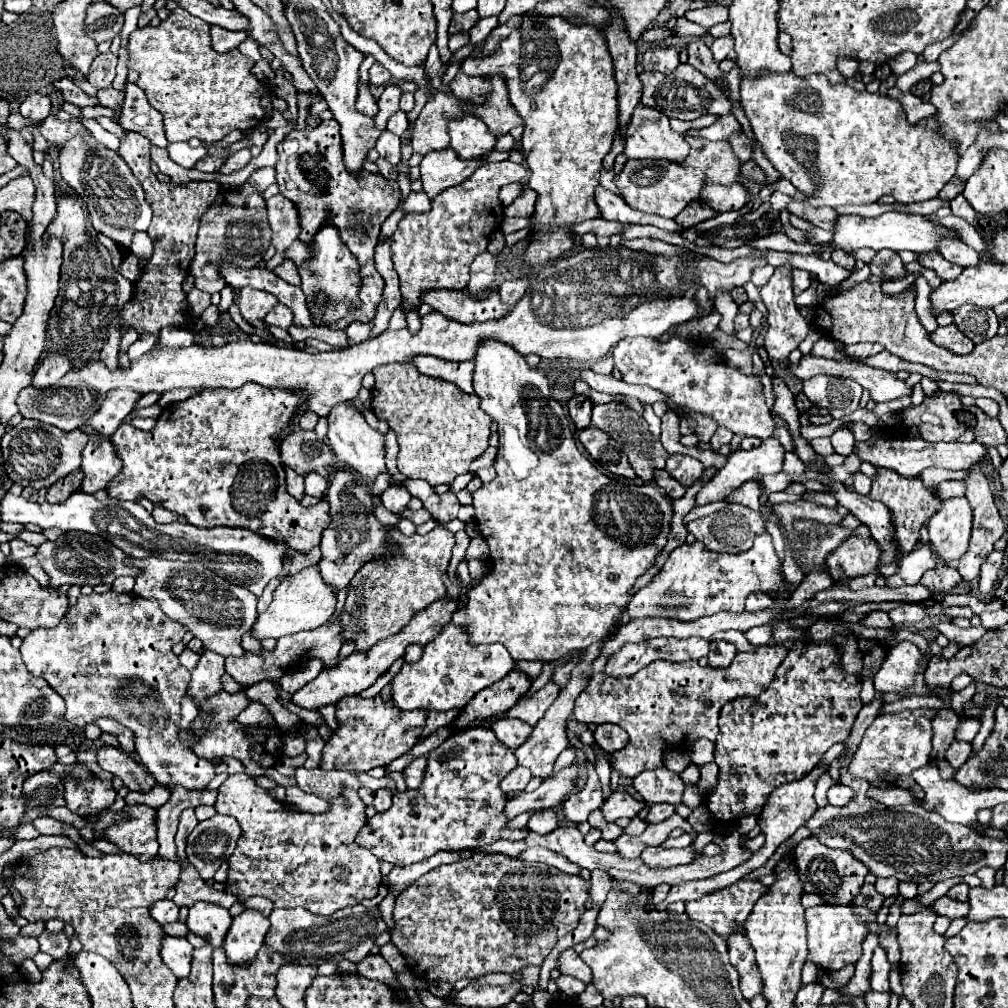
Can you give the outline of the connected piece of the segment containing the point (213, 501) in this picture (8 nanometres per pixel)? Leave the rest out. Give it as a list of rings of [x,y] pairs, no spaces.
[[[249,382],[243,384],[243,388],[235,390],[207,388],[183,402],[165,406],[151,432],[123,424],[111,436],[123,468],[107,486],[107,492],[111,498],[119,500],[137,500],[139,496],[145,496],[151,502],[161,500],[167,510],[185,516],[189,524],[203,528],[249,528],[265,538],[283,540],[293,550],[309,552],[311,548],[319,546],[323,528],[327,528],[327,524],[331,522],[329,504],[321,500],[319,504],[305,508],[301,502],[289,496],[285,488],[285,468],[279,456],[279,440],[275,438],[275,434],[285,434],[303,402],[303,396],[295,396],[295,392],[279,392],[277,388],[263,388],[261,384]]]

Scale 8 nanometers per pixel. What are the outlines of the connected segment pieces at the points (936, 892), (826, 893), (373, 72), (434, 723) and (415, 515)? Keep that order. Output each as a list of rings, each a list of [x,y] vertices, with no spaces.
[[[951,878],[947,880],[942,880],[934,884],[933,888],[925,894],[918,895],[917,900],[923,905],[928,906],[935,902],[937,899],[945,896],[949,889],[955,884],[963,882],[961,878]]]
[[[811,836],[801,840],[795,848],[791,848],[791,852],[787,854],[787,860],[791,860],[797,866],[797,874],[803,882],[805,892],[819,894],[823,898],[823,902],[827,902],[831,906],[851,904],[855,900],[855,896],[859,894],[859,890],[865,882],[865,876],[867,876],[867,866],[863,862],[853,858],[849,852],[827,848]]]
[[[375,62],[369,70],[369,78],[371,78],[371,84],[381,86],[381,84],[387,84],[391,80],[391,72],[387,68],[383,68],[379,62]]]
[[[455,710],[455,712],[429,712],[421,738],[429,736],[431,732],[437,732],[437,730],[443,728],[443,726],[447,726],[451,720],[455,720],[455,716],[457,716],[459,712],[461,712],[461,710]]]
[[[407,508],[407,510],[403,510],[403,512],[401,512],[401,516],[403,516],[403,518],[413,520],[413,524],[415,524],[415,526],[419,526],[419,524],[423,524],[423,522],[427,522],[427,520],[431,520],[431,518],[433,518],[433,516],[431,516],[431,514],[427,514],[427,512],[429,512],[429,510],[425,510],[425,508],[421,508],[421,510],[409,510],[409,508]]]

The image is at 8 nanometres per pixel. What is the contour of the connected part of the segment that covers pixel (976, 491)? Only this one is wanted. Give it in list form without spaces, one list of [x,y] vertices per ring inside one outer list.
[[[973,466],[973,472],[967,476],[967,492],[965,498],[969,500],[971,508],[973,508],[973,530],[971,530],[971,544],[969,550],[965,552],[965,556],[959,560],[959,574],[963,580],[975,580],[979,576],[979,566],[983,564],[983,560],[989,556],[989,552],[993,550],[993,544],[1003,536],[1005,530],[1005,522],[999,516],[999,510],[993,502],[993,494],[989,488],[987,478],[981,474],[979,466]]]

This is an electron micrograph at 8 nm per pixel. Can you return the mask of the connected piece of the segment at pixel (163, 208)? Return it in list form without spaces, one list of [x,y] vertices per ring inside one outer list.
[[[129,132],[127,140],[119,146],[119,156],[129,164],[133,176],[141,182],[145,190],[145,200],[153,210],[153,220],[149,226],[149,238],[153,240],[153,254],[149,260],[141,262],[141,278],[133,282],[133,298],[119,312],[121,334],[133,328],[137,334],[153,334],[161,332],[161,328],[191,328],[191,312],[187,306],[187,294],[181,288],[181,282],[189,274],[189,266],[195,254],[195,240],[201,216],[215,202],[221,184],[217,182],[189,182],[185,186],[163,184],[151,172],[149,158],[149,140],[135,132]]]

